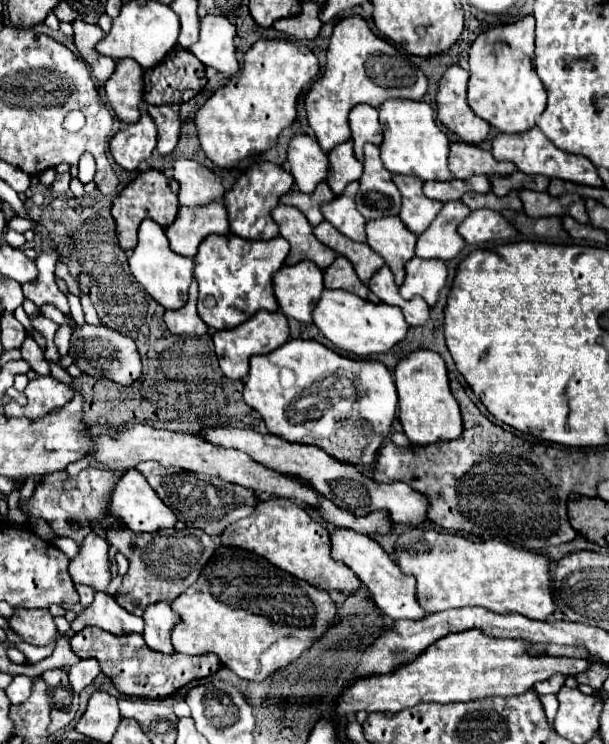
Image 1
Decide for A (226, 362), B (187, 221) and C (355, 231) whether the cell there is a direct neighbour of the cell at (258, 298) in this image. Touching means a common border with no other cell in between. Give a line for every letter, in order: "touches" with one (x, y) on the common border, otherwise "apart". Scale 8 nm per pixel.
A: touches (247, 319)
B: touches (207, 237)
C: apart

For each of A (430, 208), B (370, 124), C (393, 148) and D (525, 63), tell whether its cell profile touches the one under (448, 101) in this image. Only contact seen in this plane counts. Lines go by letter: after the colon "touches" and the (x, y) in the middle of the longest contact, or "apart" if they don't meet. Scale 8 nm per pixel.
A: apart
B: apart
C: touches (438, 121)
D: touches (471, 107)

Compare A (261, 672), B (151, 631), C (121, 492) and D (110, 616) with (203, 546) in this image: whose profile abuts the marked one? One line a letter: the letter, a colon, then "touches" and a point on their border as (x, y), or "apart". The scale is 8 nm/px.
A: touches (197, 578)
B: touches (154, 603)
C: touches (146, 532)
D: touches (125, 608)

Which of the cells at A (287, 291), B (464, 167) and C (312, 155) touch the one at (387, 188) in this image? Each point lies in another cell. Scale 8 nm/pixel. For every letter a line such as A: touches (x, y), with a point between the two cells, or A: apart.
A: apart
B: apart
C: apart

